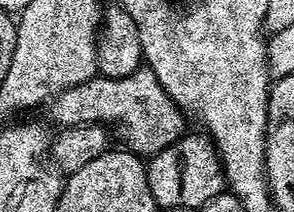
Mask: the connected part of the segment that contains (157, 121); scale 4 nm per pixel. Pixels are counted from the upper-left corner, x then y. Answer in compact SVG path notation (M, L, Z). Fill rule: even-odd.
M140 67L127 78L107 78L96 75L91 80L72 89L64 89L50 102L51 117L56 126L105 125L119 128L122 144L130 152L154 155L184 136L185 114L173 103L173 99L161 87L153 71Z

